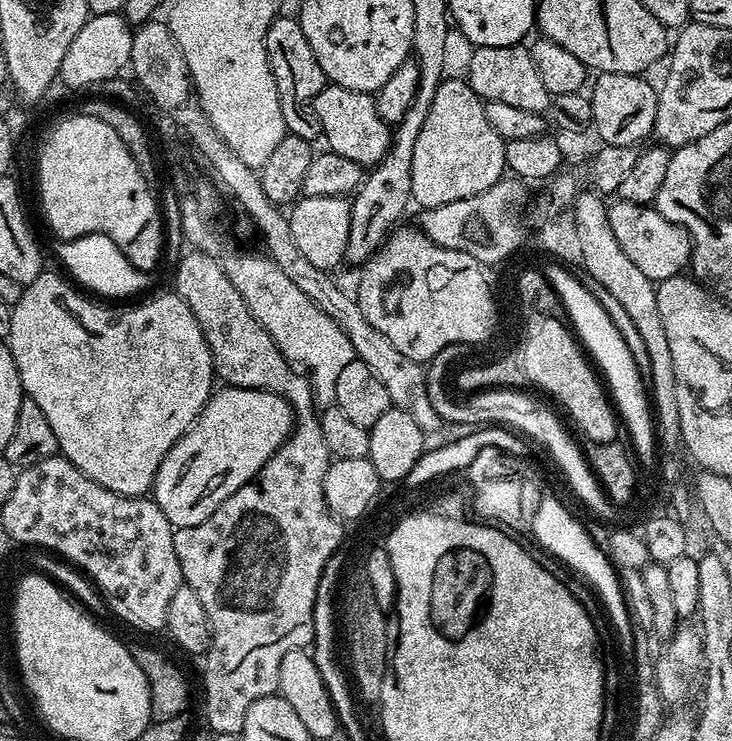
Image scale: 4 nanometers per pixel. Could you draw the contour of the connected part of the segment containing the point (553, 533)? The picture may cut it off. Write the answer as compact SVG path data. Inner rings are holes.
M556 496L543 499L538 504L538 514L534 514L534 522L530 529L531 535L536 535L536 540L552 556L557 556L564 564L569 564L576 572L581 572L590 583L596 587L600 595L601 605L611 605L612 616L616 624L612 630L624 636L624 644L628 644L628 636L634 632L632 621L628 619L628 608L624 604L624 593L620 583L617 569L611 559L595 546L595 542L587 529L568 513L566 505Z

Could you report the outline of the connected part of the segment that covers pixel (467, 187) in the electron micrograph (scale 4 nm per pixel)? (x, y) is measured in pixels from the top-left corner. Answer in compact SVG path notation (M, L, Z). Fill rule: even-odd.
M467 79L440 81L434 94L434 102L430 102L430 114L426 114L426 122L422 122L422 131L418 134L418 143L414 146L414 162L412 163L412 200L420 203L421 209L446 206L446 202L458 202L458 198L470 198L474 194L482 194L490 190L505 175L504 145L506 141L494 134L494 126L486 122L484 101L468 85Z

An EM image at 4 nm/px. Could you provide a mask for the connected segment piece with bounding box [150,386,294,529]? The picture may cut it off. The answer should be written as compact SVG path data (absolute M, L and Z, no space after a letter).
M220 386L204 404L204 409L198 418L174 442L174 446L162 458L152 483L151 499L166 514L173 529L198 526L234 494L242 486L246 486L266 466L266 462L282 447L292 434L294 427L294 413L292 407L278 394L264 392L260 388L238 388L235 386Z

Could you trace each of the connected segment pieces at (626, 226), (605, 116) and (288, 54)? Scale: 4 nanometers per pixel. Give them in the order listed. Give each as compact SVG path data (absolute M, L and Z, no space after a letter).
M617 199L608 209L610 230L614 232L614 238L618 238L618 246L626 250L630 262L646 274L654 282L674 278L681 275L692 263L692 240L688 231L666 218L655 206L635 204L629 200Z
M601 72L592 84L592 128L600 135L599 143L610 146L636 146L639 140L653 135L654 118L658 114L657 85L640 74Z
M277 15L264 39L268 51L268 61L274 74L274 82L278 86L278 98L282 106L282 118L285 129L291 135L309 142L321 139L322 133L318 114L314 114L314 98L324 89L326 77L322 66L318 66L318 58L314 50L310 50L310 42L306 42L306 34L302 34L302 26L295 15Z

